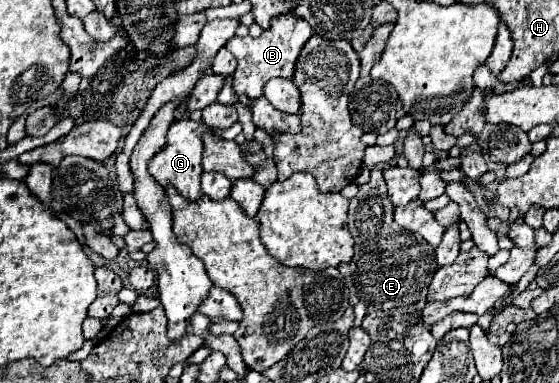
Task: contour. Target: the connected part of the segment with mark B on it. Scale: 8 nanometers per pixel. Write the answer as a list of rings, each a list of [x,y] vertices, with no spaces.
[[[277,16],[275,20],[271,20],[271,28],[263,30],[263,34],[259,38],[251,38],[251,36],[231,38],[225,46],[237,58],[237,70],[233,76],[235,94],[237,96],[247,94],[249,98],[259,98],[259,96],[263,96],[263,84],[269,78],[281,76],[281,78],[291,80],[299,50],[311,38],[311,34],[313,34],[313,30],[307,24],[307,20],[299,20],[299,16]]]

